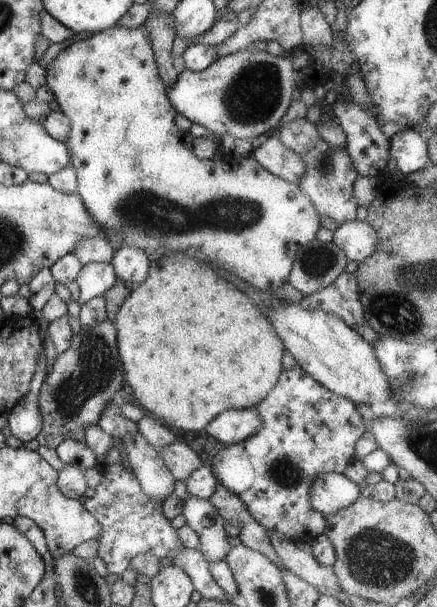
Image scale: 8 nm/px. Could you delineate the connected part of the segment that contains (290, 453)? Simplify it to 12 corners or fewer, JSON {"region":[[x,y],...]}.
{"region":[[299,366],[256,409],[263,428],[213,457],[267,531],[324,532],[311,483],[365,432],[354,402]]}

